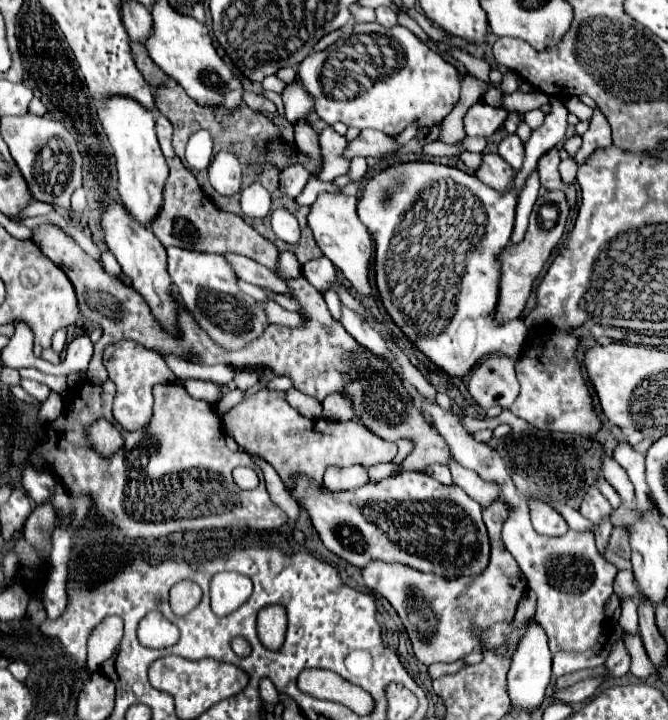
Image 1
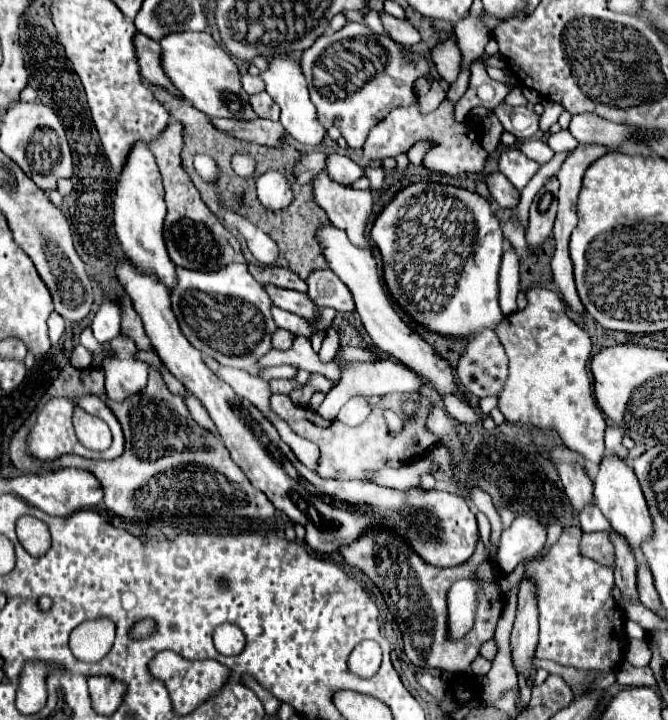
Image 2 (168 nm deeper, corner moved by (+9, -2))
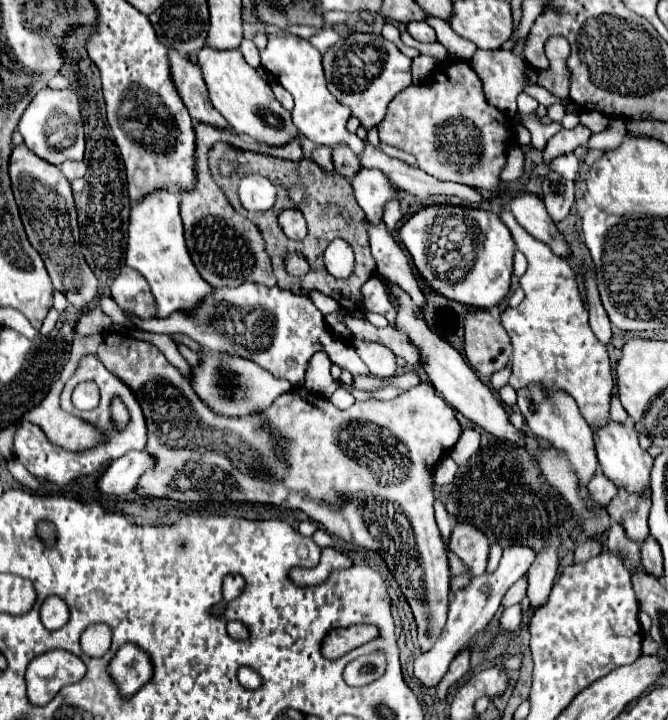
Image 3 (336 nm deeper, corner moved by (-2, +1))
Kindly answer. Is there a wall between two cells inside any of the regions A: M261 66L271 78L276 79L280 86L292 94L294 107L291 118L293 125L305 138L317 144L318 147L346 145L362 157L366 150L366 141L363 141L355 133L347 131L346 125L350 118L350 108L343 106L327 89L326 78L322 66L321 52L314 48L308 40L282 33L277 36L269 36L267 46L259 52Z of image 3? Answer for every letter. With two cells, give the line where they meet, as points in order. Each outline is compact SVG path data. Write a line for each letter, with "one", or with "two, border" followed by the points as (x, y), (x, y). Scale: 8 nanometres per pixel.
A: one

